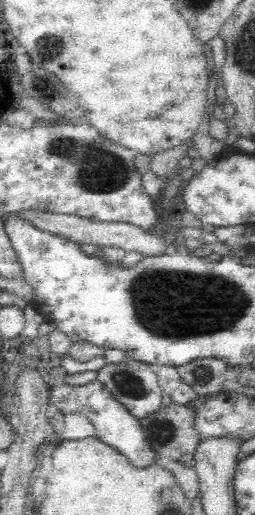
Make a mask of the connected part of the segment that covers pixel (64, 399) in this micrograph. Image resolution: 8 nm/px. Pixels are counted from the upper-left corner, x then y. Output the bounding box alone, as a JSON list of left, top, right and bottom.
[48,380,162,469]

